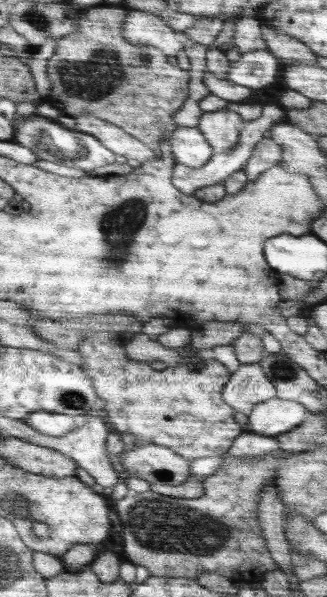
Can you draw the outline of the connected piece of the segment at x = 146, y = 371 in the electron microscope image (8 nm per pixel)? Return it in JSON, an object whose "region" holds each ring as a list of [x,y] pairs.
{"region":[[[79,329],[86,332],[76,351],[82,357],[80,368],[93,380],[94,389],[99,399],[105,401],[103,409],[107,413],[106,421],[113,431],[131,433],[137,442],[157,444],[168,447],[173,452],[182,455],[185,459],[197,457],[227,456],[227,450],[233,445],[233,440],[245,430],[244,426],[235,422],[236,410],[222,400],[222,389],[231,373],[225,371],[225,366],[217,360],[200,361],[196,367],[188,363],[155,370],[147,362],[138,362],[128,359],[123,341],[114,336],[114,332],[100,332],[95,330]]]}

